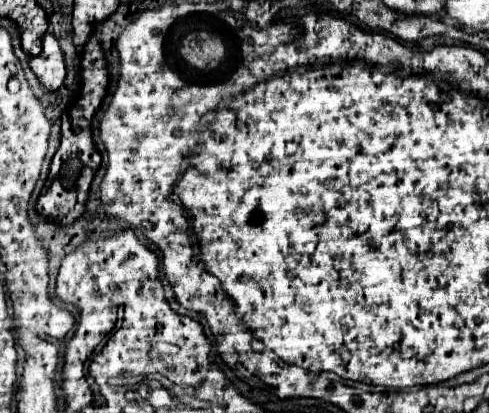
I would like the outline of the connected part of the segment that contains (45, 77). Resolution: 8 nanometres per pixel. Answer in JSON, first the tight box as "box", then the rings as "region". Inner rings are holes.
{"box":[30,33,66,91],"region":[[[46,33],[42,39],[42,53],[30,57],[30,67],[48,91],[56,91],[66,77],[64,55],[54,33]]]}

